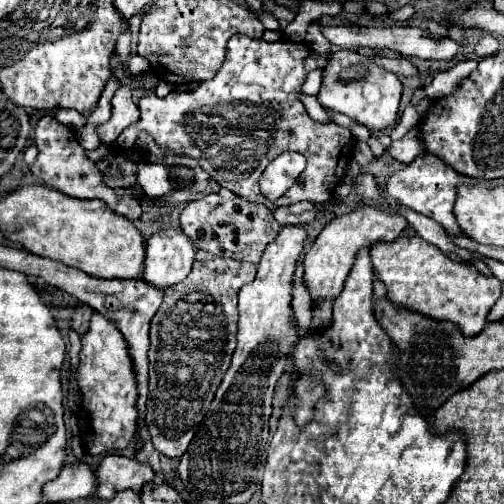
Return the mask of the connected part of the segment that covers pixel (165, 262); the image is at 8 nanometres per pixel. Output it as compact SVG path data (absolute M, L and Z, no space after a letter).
M164 226L146 240L146 262L142 278L156 288L182 282L194 264L196 246L180 228Z

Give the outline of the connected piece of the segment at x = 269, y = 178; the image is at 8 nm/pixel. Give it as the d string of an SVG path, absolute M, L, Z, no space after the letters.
M284 152L276 156L260 176L260 190L288 190L304 172L306 158L300 152Z

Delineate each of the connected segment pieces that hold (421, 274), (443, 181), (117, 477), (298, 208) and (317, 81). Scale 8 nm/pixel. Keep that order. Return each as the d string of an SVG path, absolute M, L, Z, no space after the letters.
M418 234L410 236L410 238L400 236L394 242L376 242L370 248L370 256L372 256L374 272L386 284L388 298L392 298L398 306L408 306L410 310L428 314L430 318L456 322L460 326L460 330L464 330L464 334L478 334L480 330L484 330L484 326L488 324L488 312L490 312L492 304L500 298L500 292L502 292L502 284L496 276L484 276L482 272L478 272L478 268L472 262L452 260L438 246L422 240Z
M422 152L408 166L396 170L388 178L388 182L386 182L384 188L400 204L404 204L404 206L412 208L414 212L420 212L420 214L432 218L438 224L442 224L450 240L454 241L462 234L456 218L452 216L454 202L456 202L456 196L458 196L456 190L458 190L460 184L476 184L476 180L474 178L468 178L464 174L458 174L452 166L448 166L446 162L442 162L438 156L428 154L428 152Z
M110 454L106 456L98 470L98 492L96 496L108 500L112 496L116 496L122 490L142 490L144 482L152 482L154 480L154 470L150 464L138 462L134 458L126 458L126 456L118 456L118 454Z
M298 202L292 206L280 206L274 210L276 222L284 224L308 224L312 222L320 212L312 202Z
M316 69L310 72L308 74L303 86L302 86L302 93L303 93L303 87L304 93L307 95L311 94L317 94L317 92L320 90L322 82L322 70Z

